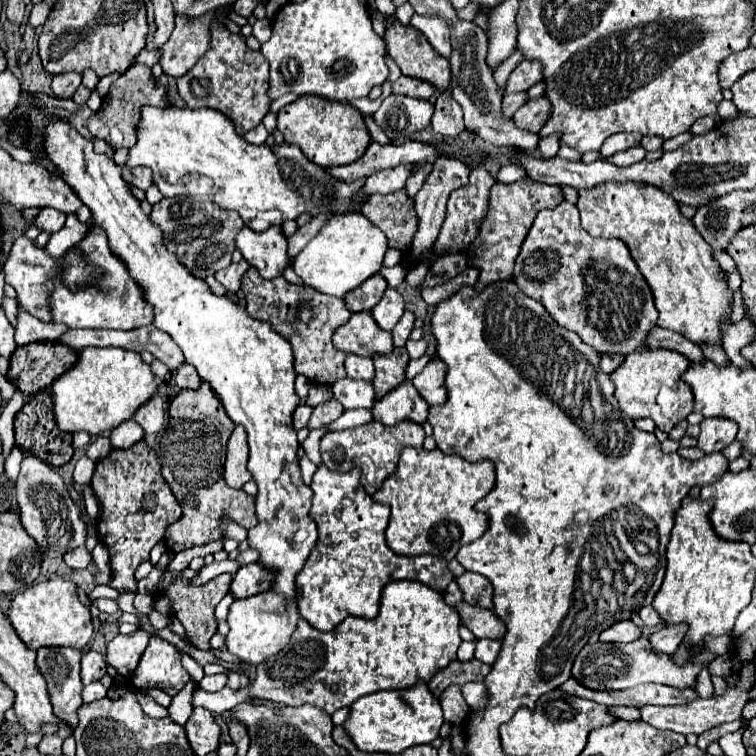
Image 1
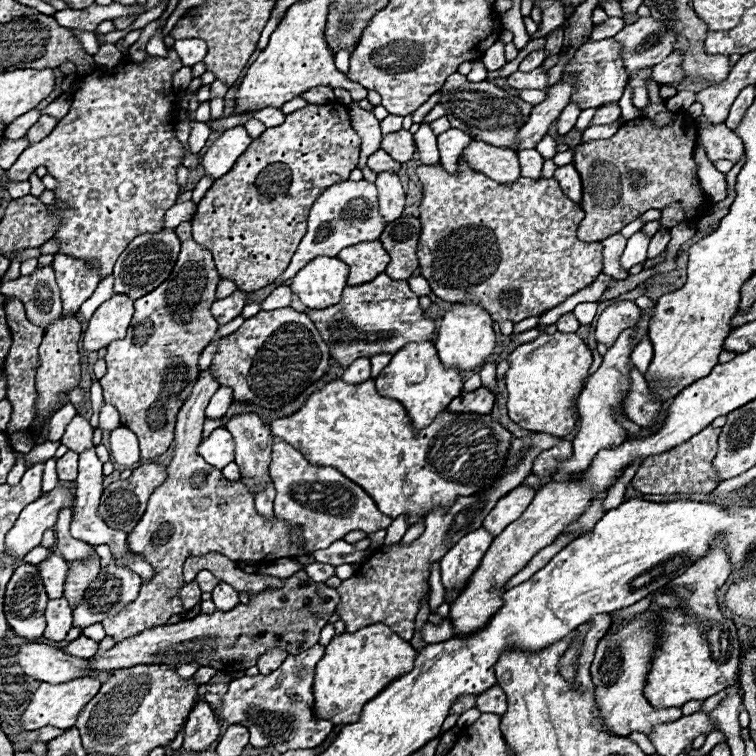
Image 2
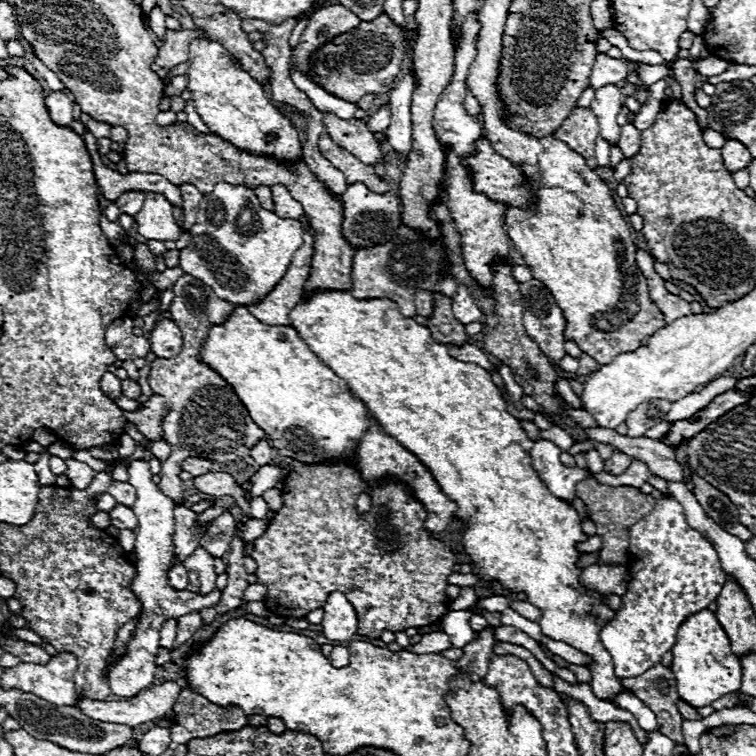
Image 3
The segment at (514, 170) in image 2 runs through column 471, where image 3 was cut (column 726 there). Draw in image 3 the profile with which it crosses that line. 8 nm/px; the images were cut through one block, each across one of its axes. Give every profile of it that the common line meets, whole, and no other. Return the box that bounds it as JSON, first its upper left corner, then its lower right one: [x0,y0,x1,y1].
[722,140,750,172]

